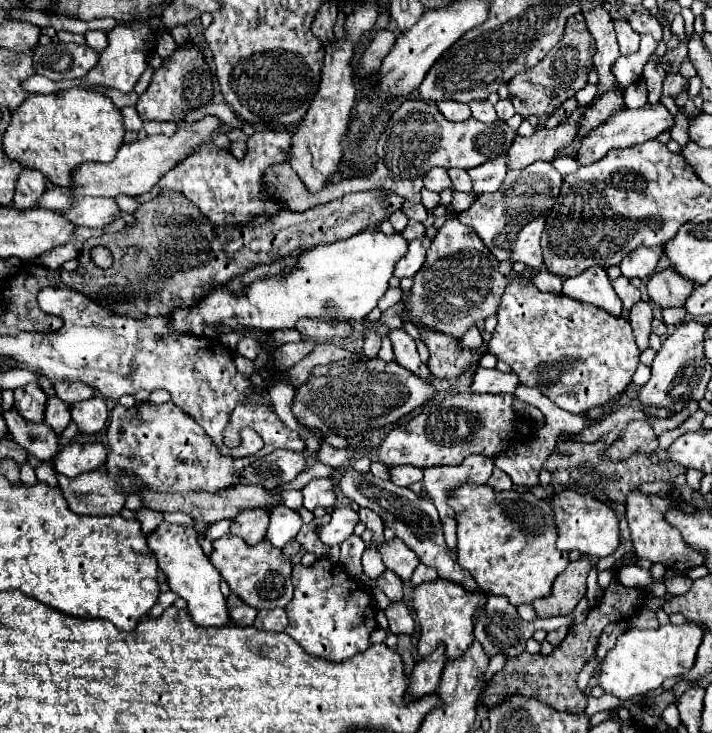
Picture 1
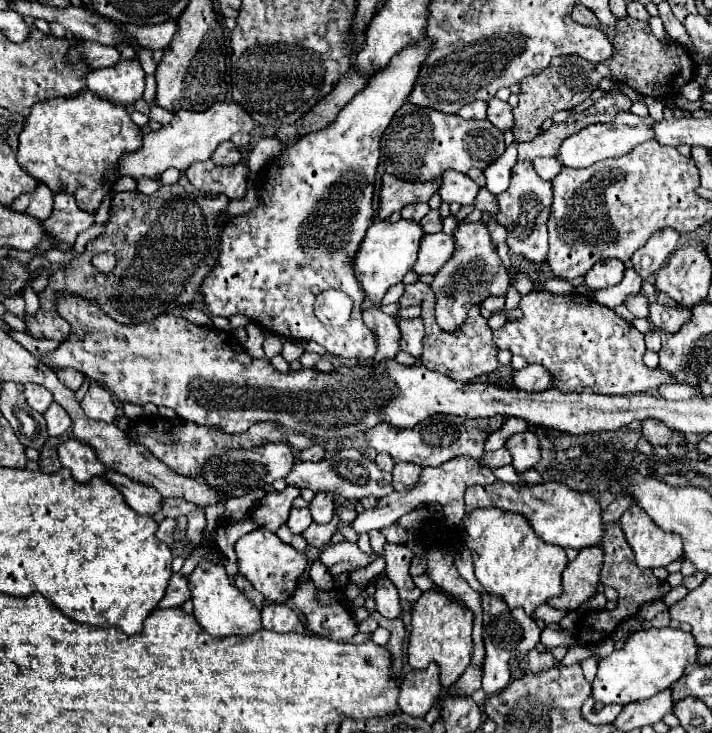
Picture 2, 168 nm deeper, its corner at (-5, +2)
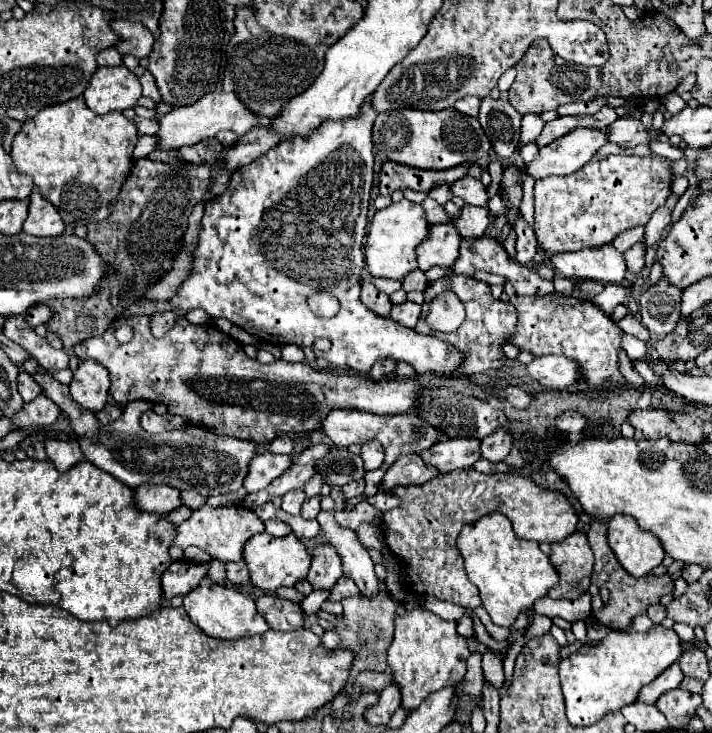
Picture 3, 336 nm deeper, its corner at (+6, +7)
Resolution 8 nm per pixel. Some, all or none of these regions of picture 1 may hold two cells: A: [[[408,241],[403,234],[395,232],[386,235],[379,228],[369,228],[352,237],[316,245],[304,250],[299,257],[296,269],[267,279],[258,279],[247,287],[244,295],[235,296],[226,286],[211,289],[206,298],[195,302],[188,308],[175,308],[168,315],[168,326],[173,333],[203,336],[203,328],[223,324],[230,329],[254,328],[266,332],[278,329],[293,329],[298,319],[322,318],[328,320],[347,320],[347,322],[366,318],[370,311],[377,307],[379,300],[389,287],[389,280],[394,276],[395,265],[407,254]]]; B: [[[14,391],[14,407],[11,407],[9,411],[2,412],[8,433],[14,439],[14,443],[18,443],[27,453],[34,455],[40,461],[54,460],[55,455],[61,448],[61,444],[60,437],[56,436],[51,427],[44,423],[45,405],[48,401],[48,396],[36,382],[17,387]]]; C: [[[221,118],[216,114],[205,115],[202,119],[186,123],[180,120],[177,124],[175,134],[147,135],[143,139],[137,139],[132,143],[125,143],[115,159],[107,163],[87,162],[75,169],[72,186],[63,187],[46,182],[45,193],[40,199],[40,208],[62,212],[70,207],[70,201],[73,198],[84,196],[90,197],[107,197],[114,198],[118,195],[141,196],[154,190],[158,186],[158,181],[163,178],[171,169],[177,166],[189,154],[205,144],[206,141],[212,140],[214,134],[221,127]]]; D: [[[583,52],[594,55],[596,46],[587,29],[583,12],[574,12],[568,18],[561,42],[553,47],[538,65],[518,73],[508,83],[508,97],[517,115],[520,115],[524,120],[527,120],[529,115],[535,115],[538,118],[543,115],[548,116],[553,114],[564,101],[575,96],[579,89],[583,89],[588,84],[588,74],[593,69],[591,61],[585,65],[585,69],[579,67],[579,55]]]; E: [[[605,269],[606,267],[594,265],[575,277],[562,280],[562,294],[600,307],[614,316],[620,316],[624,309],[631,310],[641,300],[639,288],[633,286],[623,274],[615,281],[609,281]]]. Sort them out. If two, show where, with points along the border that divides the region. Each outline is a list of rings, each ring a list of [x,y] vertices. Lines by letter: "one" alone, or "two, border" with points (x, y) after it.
A: one
B: two, border (14, 405), (14, 408), (24, 418), (33, 422), (43, 422)
C: one
D: one
E: two, border (612, 282), (611, 286), (623, 309)

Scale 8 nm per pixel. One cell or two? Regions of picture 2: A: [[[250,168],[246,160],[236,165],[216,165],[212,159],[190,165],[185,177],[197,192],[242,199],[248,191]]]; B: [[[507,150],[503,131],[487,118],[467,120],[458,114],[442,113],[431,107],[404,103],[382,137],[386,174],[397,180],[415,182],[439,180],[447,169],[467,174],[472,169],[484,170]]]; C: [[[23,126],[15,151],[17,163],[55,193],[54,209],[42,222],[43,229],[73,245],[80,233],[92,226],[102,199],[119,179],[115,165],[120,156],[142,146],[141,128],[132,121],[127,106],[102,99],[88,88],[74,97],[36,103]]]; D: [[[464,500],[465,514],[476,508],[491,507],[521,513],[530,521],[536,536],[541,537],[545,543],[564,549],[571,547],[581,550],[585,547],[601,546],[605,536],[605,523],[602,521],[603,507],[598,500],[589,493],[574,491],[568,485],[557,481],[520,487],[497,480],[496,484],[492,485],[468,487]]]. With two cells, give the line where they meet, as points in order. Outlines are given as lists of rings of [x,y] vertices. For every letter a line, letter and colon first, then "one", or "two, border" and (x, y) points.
A: one
B: one
C: two, border (55, 194), (61, 191), (69, 192), (82, 208), (94, 214)
D: one

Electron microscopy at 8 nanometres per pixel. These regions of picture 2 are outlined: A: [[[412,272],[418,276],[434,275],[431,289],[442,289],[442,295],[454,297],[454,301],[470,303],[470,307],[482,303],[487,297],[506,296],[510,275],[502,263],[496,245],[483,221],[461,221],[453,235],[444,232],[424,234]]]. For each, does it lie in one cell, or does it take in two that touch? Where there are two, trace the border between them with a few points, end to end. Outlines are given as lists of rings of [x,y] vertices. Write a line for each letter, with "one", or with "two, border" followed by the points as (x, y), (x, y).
A: two, border (453, 235), (453, 252), (434, 275)

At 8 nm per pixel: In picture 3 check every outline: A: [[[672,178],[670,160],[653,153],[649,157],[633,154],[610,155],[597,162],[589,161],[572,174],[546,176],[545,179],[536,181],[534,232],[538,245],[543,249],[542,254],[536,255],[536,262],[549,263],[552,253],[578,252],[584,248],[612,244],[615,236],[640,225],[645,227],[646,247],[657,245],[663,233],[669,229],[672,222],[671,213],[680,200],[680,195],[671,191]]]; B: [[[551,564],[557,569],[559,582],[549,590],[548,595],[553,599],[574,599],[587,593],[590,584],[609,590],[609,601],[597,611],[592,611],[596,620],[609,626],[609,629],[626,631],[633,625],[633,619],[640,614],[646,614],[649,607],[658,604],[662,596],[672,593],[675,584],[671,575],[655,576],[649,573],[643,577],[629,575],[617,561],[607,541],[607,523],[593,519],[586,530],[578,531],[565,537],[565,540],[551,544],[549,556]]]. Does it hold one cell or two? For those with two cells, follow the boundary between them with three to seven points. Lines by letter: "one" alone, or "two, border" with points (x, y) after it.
A: two, border (671, 191), (665, 201), (649, 217), (645, 225)
B: two, border (586, 530), (587, 543), (593, 554), (591, 583)

